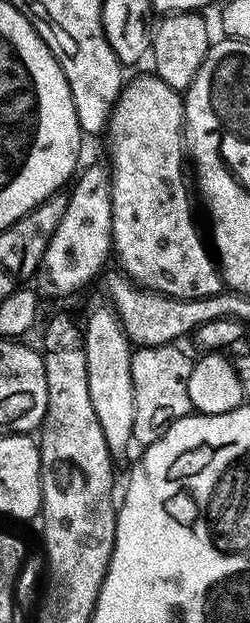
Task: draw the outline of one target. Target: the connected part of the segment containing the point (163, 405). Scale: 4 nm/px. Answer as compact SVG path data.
M171 343L139 347L133 351L133 438L135 443L143 448L155 444L172 421L189 416L193 411L188 393L188 380L192 376L195 361L178 347L180 346Z

